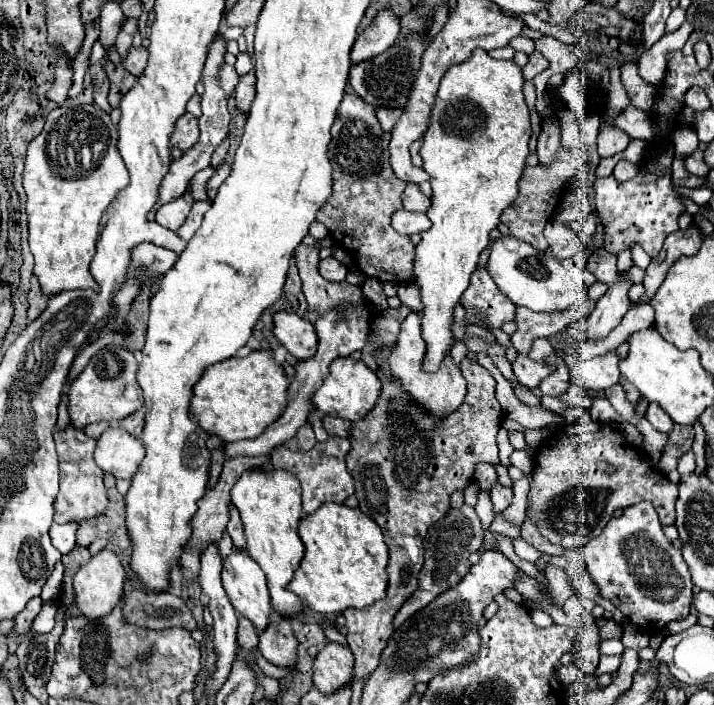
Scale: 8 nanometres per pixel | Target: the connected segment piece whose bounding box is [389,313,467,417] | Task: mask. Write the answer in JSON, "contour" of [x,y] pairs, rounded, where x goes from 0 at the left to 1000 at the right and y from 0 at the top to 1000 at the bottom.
{"contour":[[[573,444],[570,452],[562,458],[562,472],[553,489],[553,498],[548,498],[545,504],[545,523],[550,529],[550,535],[562,543],[562,549],[573,557],[573,563],[604,591],[626,591],[632,586],[637,586],[643,580],[643,574],[648,572],[651,563],[651,538],[646,532],[646,523],[634,515],[634,509],[629,506],[629,512],[623,512],[623,518],[618,518],[618,523],[612,529],[590,529],[590,506],[595,501],[595,484],[590,478],[590,461],[587,461],[587,447],[584,444]]]}

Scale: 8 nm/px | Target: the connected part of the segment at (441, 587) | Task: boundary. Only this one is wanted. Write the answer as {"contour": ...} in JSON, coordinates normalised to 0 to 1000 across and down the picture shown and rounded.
{"contour":[[[654,713],[646,722],[629,722],[629,728],[606,742],[598,753],[598,762],[592,765],[592,782],[595,782],[595,799],[587,810],[587,833],[584,838],[564,855],[564,861],[550,875],[550,892],[556,892],[567,878],[573,878],[578,870],[592,864],[601,852],[606,852],[612,844],[618,844],[623,835],[634,833],[646,818],[657,810],[654,790],[674,779],[676,770],[676,750],[674,739],[665,728],[665,719],[657,719]]]}

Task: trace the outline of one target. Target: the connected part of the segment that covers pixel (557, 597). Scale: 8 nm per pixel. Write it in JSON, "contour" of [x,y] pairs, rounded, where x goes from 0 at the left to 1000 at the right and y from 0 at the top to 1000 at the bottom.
{"contour":[[[766,801],[763,804],[763,818],[766,818],[769,830],[772,830],[772,852],[775,852],[775,858],[787,861],[794,852],[794,847],[805,844],[803,835],[797,835],[797,821],[786,813],[786,807],[780,807],[775,801]]]}

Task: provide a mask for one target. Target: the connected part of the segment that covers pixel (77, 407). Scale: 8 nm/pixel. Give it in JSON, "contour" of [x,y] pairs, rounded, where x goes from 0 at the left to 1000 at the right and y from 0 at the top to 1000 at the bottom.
{"contour":[[[155,487],[147,495],[136,498],[136,504],[130,504],[119,526],[102,540],[102,546],[94,555],[99,603],[108,609],[119,609],[125,600],[133,600],[133,597],[164,600],[181,591],[183,586],[189,586],[192,580],[197,580],[200,563],[197,563],[197,549],[192,546],[192,538],[189,538],[192,521],[195,515],[189,504],[175,489]]]}

